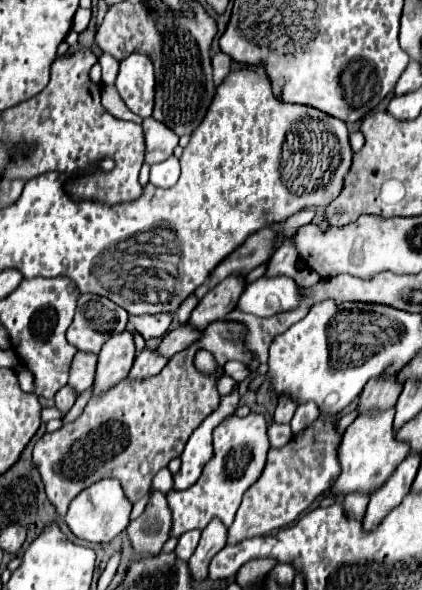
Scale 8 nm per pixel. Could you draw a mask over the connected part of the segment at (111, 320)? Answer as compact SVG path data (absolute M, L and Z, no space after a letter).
M81 294L75 318L67 330L67 340L81 352L98 354L101 346L127 326L129 314L109 298Z

